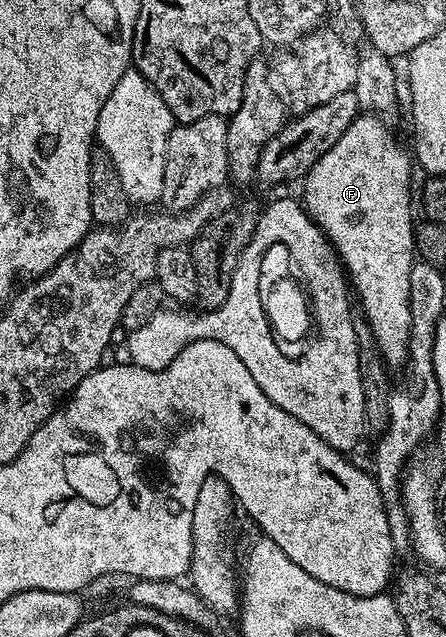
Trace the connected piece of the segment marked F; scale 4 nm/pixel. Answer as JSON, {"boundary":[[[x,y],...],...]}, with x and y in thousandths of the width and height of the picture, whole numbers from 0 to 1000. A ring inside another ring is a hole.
{"boundary":[[[821,179],[809,184],[807,192],[796,192],[780,198],[780,204],[771,204],[771,210],[762,210],[762,220],[731,242],[726,242],[682,278],[686,290],[677,295],[677,308],[673,306],[675,319],[682,322],[686,333],[695,338],[697,345],[711,352],[713,359],[731,369],[738,377],[742,389],[758,400],[758,407],[774,432],[780,435],[783,451],[789,454],[791,463],[798,466],[798,477],[812,482],[809,495],[825,505],[825,512],[834,518],[841,535],[848,542],[848,553],[854,556],[859,565],[868,573],[895,575],[908,573],[915,565],[915,554],[919,551],[919,518],[924,512],[924,496],[919,487],[919,430],[924,418],[933,411],[933,397],[928,392],[928,359],[933,356],[933,344],[919,334],[919,301],[910,295],[883,297],[883,270],[892,276],[910,276],[919,270],[919,257],[924,264],[924,245],[917,237],[910,239],[897,228],[883,221],[879,209],[865,203],[863,187],[850,185],[839,179]]]}

